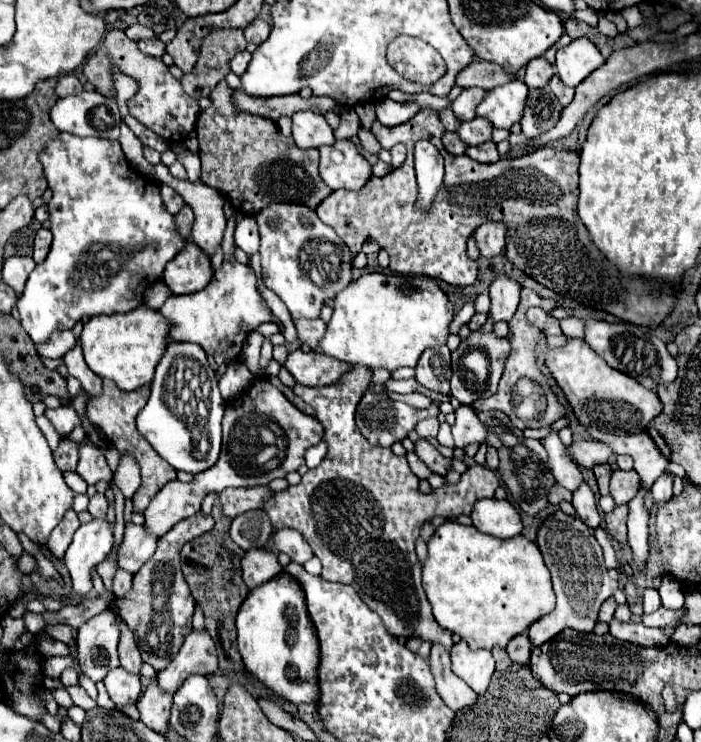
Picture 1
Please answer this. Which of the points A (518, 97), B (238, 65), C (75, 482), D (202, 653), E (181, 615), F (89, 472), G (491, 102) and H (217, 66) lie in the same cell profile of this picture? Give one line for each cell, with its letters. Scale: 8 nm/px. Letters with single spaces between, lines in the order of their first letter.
A G
B
C
D
E
F
H

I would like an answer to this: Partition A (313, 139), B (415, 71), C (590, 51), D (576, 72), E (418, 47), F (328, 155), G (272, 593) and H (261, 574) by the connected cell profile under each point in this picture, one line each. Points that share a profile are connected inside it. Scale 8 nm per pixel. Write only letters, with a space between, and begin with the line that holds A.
A
B E
C D
F
G
H

